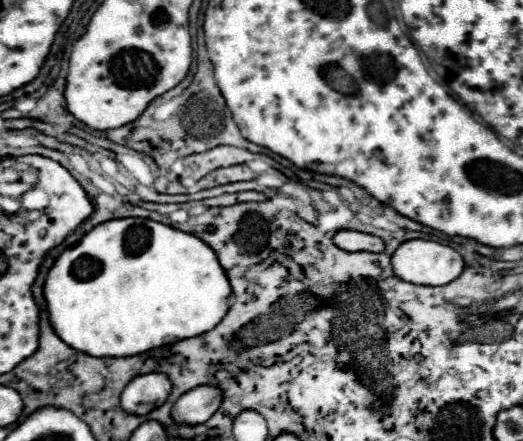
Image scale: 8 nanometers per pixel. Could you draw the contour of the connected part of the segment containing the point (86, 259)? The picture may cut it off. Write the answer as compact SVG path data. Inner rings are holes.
M112 219L112 221L98 225L96 229L86 233L78 245L66 249L56 259L56 263L50 269L46 283L44 283L44 297L48 303L48 311L50 311L50 319L52 319L52 327L54 327L56 335L60 335L60 339L64 343L68 343L70 347L74 347L76 351L82 351L82 353L88 353L94 357L132 357L132 355L138 355L138 353L144 353L144 351L150 351L150 349L156 349L162 345L172 345L182 339L204 335L210 329L214 329L228 313L230 293L232 293L232 287L228 283L224 269L220 267L220 263L216 259L216 253L202 239L198 239L192 233L174 229L170 225L152 221L152 219Z

